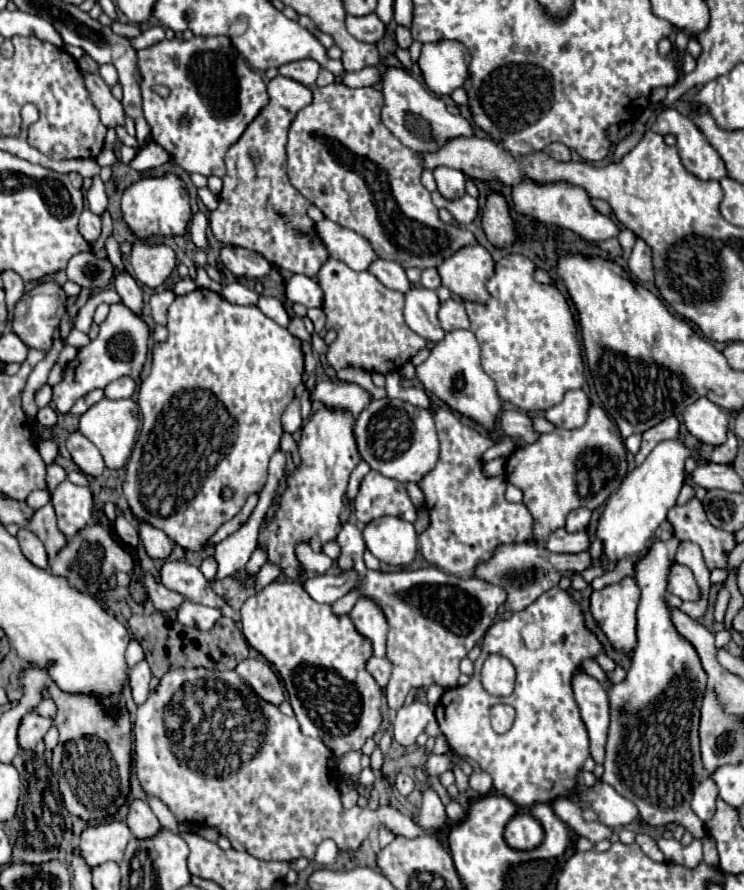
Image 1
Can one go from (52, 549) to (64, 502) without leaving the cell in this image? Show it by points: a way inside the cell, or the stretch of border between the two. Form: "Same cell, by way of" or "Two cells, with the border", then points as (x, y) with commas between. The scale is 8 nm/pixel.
Two cells, with the border (50, 503), (52, 503), (52, 505), (54, 506), (59, 530), (61, 530), (61, 532), (63, 532), (63, 534), (65, 534), (65, 536), (68, 538)

